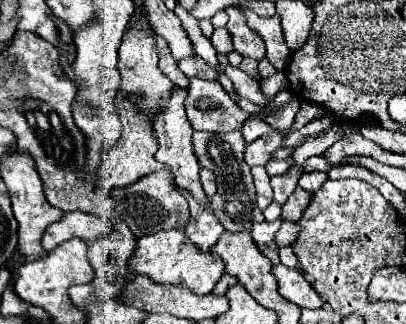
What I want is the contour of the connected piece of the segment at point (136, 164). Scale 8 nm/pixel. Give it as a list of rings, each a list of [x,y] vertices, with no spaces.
[[[118,95],[116,97],[116,107],[120,109],[120,121],[122,121],[122,137],[118,139],[118,143],[108,149],[104,153],[104,161],[102,161],[102,167],[100,167],[100,179],[98,181],[106,181],[108,183],[108,189],[114,189],[114,187],[126,187],[126,185],[132,185],[136,181],[140,181],[142,177],[154,173],[154,171],[160,171],[160,169],[166,169],[164,163],[158,163],[154,159],[154,153],[158,149],[158,143],[154,143],[154,133],[152,133],[152,127],[146,125],[146,121],[142,121],[142,117],[138,117],[138,113],[134,113],[134,105],[130,105],[130,101],[126,101],[126,97]]]

